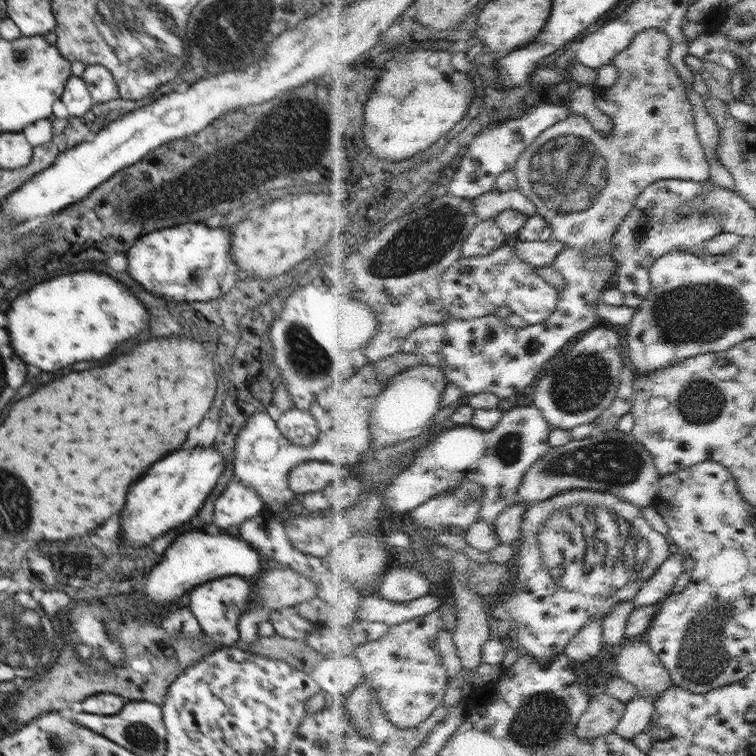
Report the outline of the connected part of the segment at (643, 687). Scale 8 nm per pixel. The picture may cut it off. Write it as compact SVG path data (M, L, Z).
M627 639L616 659L615 674L630 681L644 696L662 696L675 687L670 670L645 639Z

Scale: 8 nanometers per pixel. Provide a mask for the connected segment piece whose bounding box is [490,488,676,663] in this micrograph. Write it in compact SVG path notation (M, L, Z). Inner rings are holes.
M572 488L572 490L556 494L556 496L548 498L548 500L543 502L531 504L526 509L526 514L523 535L518 543L518 553L514 563L517 567L516 588L512 592L509 592L509 594L504 594L500 598L491 600L492 638L505 640L515 638L518 640L522 652L534 655L542 663L548 663L556 659L559 655L564 655L571 641L580 632L584 631L584 628L588 627L590 621L594 621L596 617L602 617L602 614L608 615L614 612L618 608L618 605L624 603L624 601L634 601L640 595L642 588L646 586L647 581L656 576L659 568L667 562L676 550L669 536L658 532L658 530L654 530L644 520L644 512L642 512L640 505L636 505L632 501L626 501L624 498L620 498L620 496L614 496L612 492L606 489L593 492L588 489Z

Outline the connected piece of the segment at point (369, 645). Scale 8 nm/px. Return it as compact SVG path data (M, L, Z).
M439 609L421 620L392 625L388 636L382 639L371 639L364 644L339 643L347 661L362 664L365 677L376 691L377 700L393 724L404 730L426 722L440 705L445 704L451 677L438 644L438 634L445 627L446 622Z

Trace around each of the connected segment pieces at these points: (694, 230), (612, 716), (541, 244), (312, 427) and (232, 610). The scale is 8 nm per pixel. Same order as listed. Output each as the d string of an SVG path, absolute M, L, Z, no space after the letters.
M714 180L704 183L657 181L644 191L635 210L620 225L611 245L613 256L618 264L617 287L626 294L628 305L636 307L638 310L638 307L647 300L653 289L652 268L665 255L672 254L674 250L686 249L704 256L708 252L707 244L715 236L726 231L721 221L721 214L715 208L697 206L697 210L693 214L687 214L687 216L679 214L679 208L684 203L698 202L702 196L708 196L710 182L714 182Z
M610 692L594 696L591 707L579 722L579 728L575 729L576 736L582 740L594 740L615 733L627 713L628 705Z
M552 238L547 241L521 241L517 247L524 262L536 267L553 267L568 246L560 239Z
M295 406L283 411L275 423L292 444L310 446L319 438L319 428L312 414Z
M223 576L196 586L187 594L184 603L206 636L222 646L235 646L240 638L240 618L250 607L252 587L252 580L245 577Z

